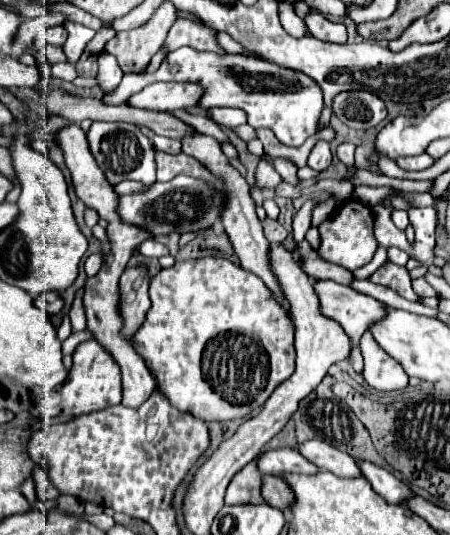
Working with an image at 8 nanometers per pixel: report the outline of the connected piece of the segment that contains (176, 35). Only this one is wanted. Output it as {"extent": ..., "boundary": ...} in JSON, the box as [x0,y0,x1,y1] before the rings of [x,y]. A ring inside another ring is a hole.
{"extent":[163,19,227,55],"boundary":[[[177,19],[167,33],[163,47],[167,49],[167,53],[171,53],[179,47],[193,47],[195,51],[211,51],[217,55],[225,55],[227,51],[215,39],[217,33],[219,31],[215,27],[211,27],[203,21]]]}

